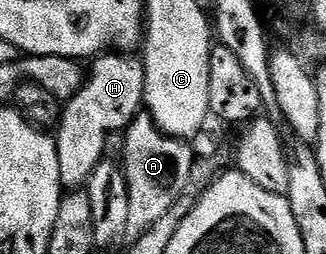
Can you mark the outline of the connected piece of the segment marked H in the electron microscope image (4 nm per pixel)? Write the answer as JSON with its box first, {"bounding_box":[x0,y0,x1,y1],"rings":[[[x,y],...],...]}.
{"bounding_box":[54,53,146,188],"rings":[[[104,53],[91,60],[84,86],[63,104],[59,124],[54,131],[61,188],[83,188],[96,166],[105,158],[109,134],[127,131],[136,116],[141,114],[146,72],[143,62],[132,58],[136,57],[128,53]]]}

